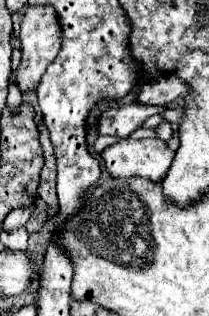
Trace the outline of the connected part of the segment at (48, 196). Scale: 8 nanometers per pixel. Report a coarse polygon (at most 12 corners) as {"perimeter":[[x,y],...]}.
{"perimeter":[[40,126],[44,168],[38,196],[48,204],[48,218],[58,212],[56,160],[48,132]]}

